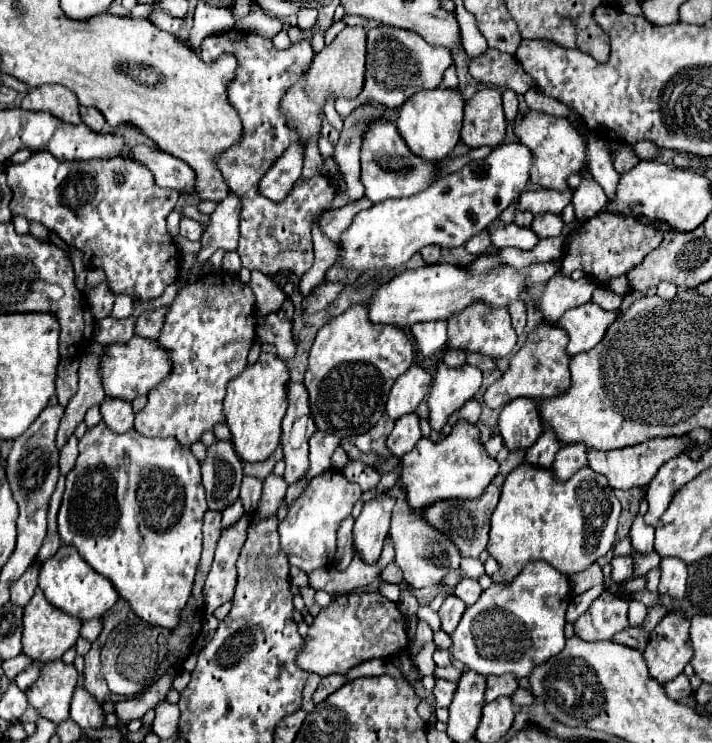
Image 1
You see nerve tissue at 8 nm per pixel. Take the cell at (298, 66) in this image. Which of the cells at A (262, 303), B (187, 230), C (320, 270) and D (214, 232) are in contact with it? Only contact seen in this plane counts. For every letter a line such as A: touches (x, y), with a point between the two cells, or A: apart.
A: touches (262, 272)
B: apart
C: touches (312, 242)
D: touches (238, 217)

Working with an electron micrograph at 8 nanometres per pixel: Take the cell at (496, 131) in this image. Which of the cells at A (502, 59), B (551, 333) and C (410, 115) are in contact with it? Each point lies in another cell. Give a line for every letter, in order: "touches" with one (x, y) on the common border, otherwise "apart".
A: touches (495, 86)
B: apart
C: touches (462, 120)

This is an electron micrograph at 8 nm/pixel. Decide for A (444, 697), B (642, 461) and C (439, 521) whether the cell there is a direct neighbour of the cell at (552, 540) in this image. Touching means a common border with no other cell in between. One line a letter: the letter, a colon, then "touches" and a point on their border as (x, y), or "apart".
A: apart
B: touches (602, 474)
C: touches (490, 519)

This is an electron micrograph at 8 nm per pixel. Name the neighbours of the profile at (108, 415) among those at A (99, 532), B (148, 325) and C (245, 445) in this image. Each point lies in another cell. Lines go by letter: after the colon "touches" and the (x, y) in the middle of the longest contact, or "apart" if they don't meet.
A: touches (115, 431)
B: apart
C: apart

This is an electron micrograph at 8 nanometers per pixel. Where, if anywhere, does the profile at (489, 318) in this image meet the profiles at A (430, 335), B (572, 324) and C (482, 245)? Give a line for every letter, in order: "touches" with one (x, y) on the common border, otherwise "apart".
A: touches (446, 334)
B: apart
C: apart

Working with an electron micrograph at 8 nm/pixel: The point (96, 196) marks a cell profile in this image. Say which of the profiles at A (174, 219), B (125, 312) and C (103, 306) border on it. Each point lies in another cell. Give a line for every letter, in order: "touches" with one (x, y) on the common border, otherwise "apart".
A: touches (166, 225)
B: touches (125, 295)
C: touches (109, 288)

